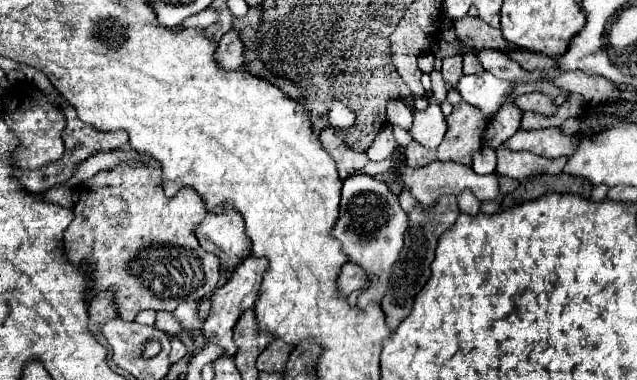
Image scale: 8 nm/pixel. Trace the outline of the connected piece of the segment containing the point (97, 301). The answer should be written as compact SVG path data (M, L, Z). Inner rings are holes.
M110 290L100 292L92 298L92 302L90 302L90 332L96 336L96 340L100 340L102 346L106 346L106 340L104 340L104 334L100 332L100 326L116 316L118 316L118 310L114 306L114 296Z

